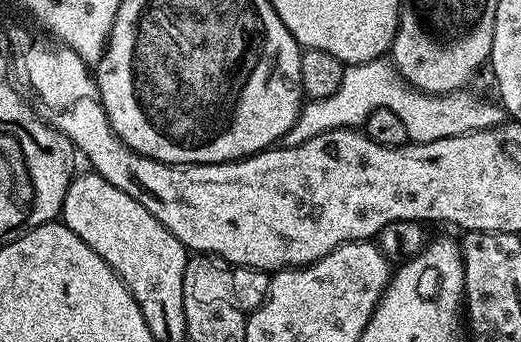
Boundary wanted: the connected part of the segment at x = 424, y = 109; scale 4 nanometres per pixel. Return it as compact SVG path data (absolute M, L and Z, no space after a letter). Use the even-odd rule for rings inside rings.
M382 58L363 62L362 64L350 64L343 74L343 82L339 82L339 90L322 100L309 100L302 103L301 113L297 115L297 121L283 134L279 141L282 148L294 148L311 138L315 138L324 132L330 132L336 128L352 128L364 125L365 120L376 108L390 108L399 114L403 126L407 126L407 134L414 144L426 144L435 142L439 138L451 138L452 136L464 136L467 132L480 132L483 128L495 128L502 123L503 112L496 103L488 104L485 100L476 100L469 90L458 90L455 92L418 92L408 80L401 76L401 72L393 65L392 59Z

